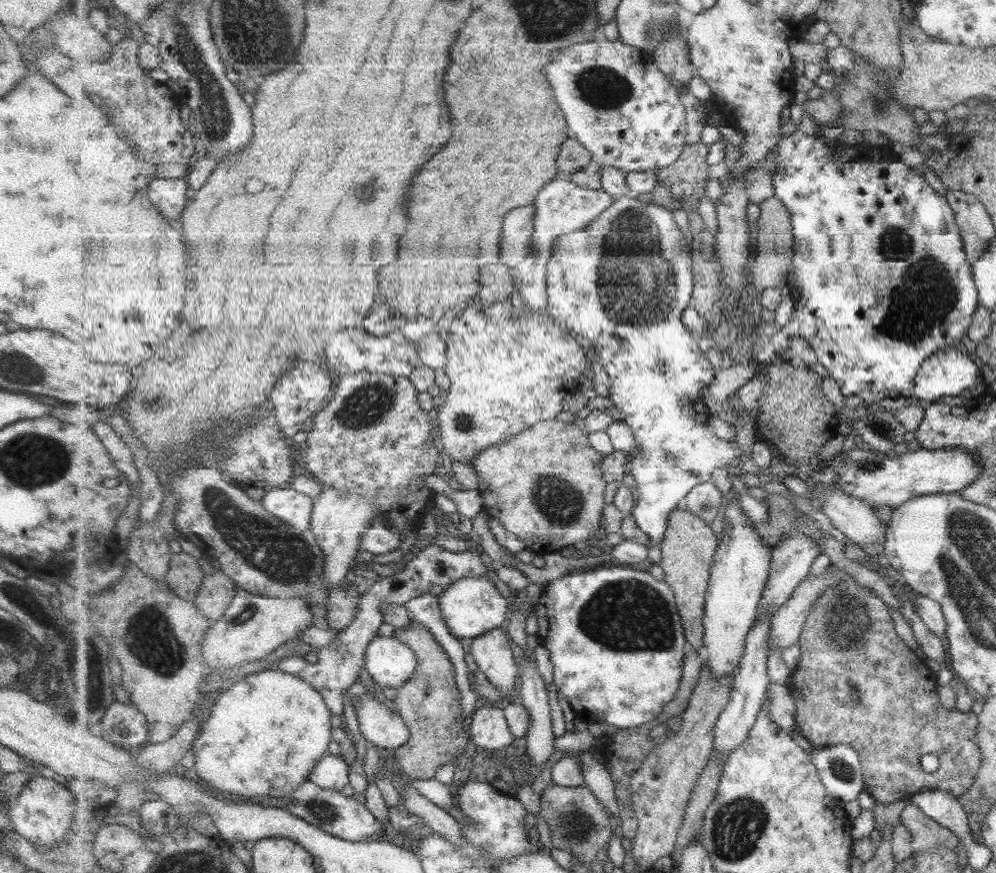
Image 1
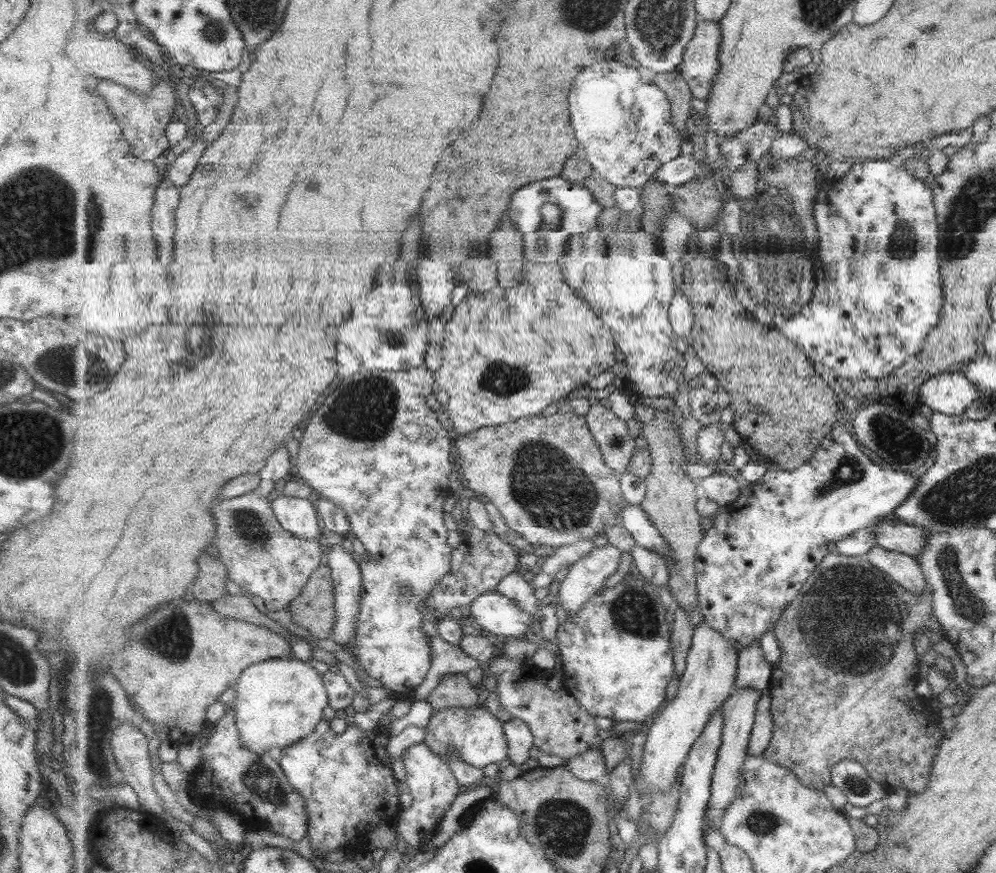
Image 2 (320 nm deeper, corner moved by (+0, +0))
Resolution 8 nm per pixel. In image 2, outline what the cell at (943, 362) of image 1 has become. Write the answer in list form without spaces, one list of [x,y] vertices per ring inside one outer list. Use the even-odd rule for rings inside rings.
[[[959,371],[935,374],[921,386],[922,408],[947,416],[963,415],[978,396],[973,384]]]

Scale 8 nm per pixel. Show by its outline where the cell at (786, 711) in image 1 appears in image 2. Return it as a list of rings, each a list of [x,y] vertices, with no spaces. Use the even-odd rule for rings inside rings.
[[[767,687],[762,691],[762,699],[758,702],[756,721],[750,736],[750,747],[748,754],[759,755],[765,752],[773,738],[773,715],[771,712],[771,690]]]

